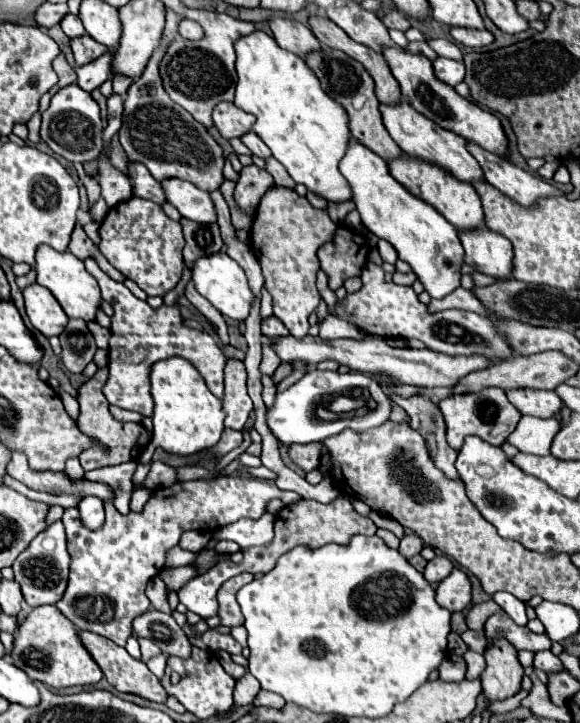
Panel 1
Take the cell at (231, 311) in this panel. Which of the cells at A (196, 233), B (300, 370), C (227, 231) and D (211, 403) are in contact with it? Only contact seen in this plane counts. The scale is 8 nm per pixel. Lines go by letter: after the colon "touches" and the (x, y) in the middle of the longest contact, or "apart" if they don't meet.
A: touches (203, 257)
B: apart
C: touches (244, 272)
D: apart

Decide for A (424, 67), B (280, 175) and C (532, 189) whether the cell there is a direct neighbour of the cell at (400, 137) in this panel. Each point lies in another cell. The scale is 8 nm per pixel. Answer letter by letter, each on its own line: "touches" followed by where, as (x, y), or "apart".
A: touches (433, 121)
B: apart
C: touches (475, 160)

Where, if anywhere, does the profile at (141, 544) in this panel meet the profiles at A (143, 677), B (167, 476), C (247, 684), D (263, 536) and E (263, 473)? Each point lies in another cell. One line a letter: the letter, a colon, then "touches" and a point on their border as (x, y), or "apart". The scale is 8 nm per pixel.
A: touches (102, 635)
B: touches (164, 486)
C: apart
D: touches (239, 519)
E: touches (257, 478)

